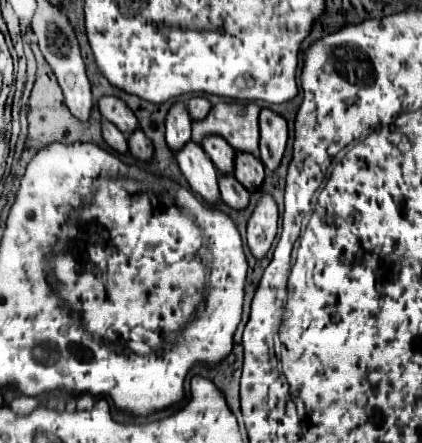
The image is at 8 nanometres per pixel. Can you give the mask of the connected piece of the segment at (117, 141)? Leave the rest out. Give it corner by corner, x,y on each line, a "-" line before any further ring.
102,121
102,137
104,137
104,141
114,149
114,151
118,151
118,153
126,153
128,151
128,141
126,141
126,137
122,135
122,131
114,125
114,123
110,123
110,121

